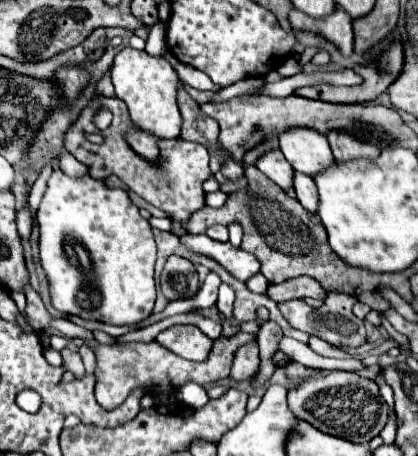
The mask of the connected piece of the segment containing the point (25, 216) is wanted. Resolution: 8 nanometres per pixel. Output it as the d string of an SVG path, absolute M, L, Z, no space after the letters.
M29 207L17 211L17 229L19 229L19 235L21 235L23 239L29 239L29 235L31 235L31 227L33 227L33 221L31 221Z

